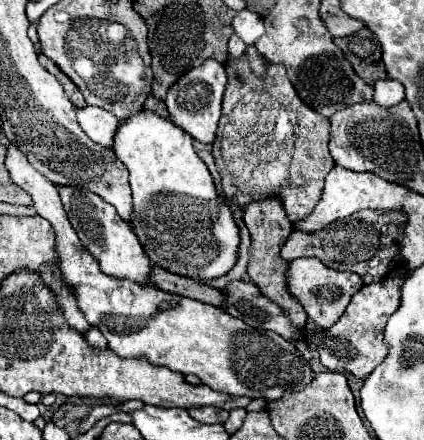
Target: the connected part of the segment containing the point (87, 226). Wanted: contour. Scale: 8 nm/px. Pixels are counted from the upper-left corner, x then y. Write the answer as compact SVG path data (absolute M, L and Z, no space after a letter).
M57 186L57 190L59 190L61 202L63 202L63 208L65 208L73 228L79 234L79 240L99 260L101 270L115 278L129 278L133 282L147 284L149 274L151 274L151 260L143 252L143 246L139 244L131 226L125 224L121 220L121 216L117 216L117 210L109 202L101 200L97 194L93 194L89 190L81 190L81 188L73 188L73 186Z

